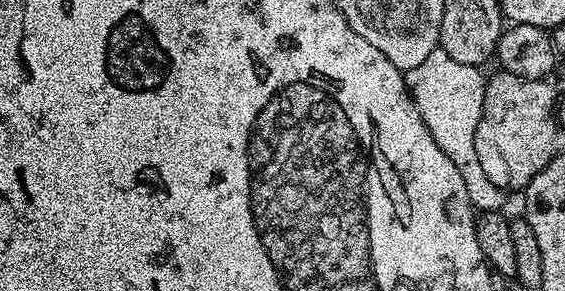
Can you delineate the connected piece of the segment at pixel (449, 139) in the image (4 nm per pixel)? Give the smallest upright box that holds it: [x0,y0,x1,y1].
[405,47,508,213]

